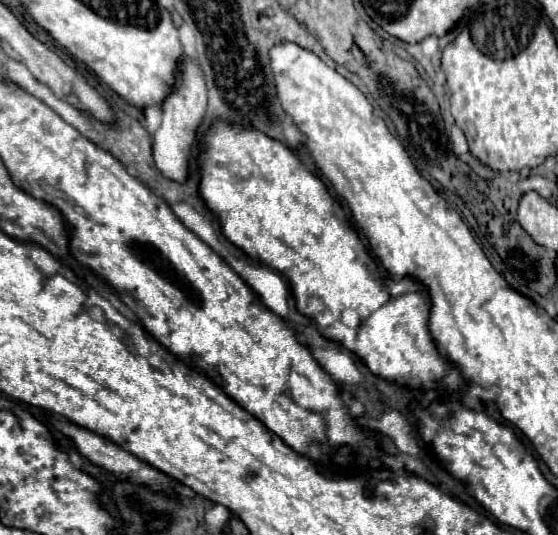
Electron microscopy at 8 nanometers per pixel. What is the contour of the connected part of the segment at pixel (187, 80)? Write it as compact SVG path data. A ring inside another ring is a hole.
M183 56L177 62L177 70L179 70L179 76L177 76L175 88L161 104L163 122L153 136L153 156L155 156L157 168L163 172L165 178L171 178L175 182L185 182L187 166L189 166L189 150L207 108L207 82L199 66L189 56Z

